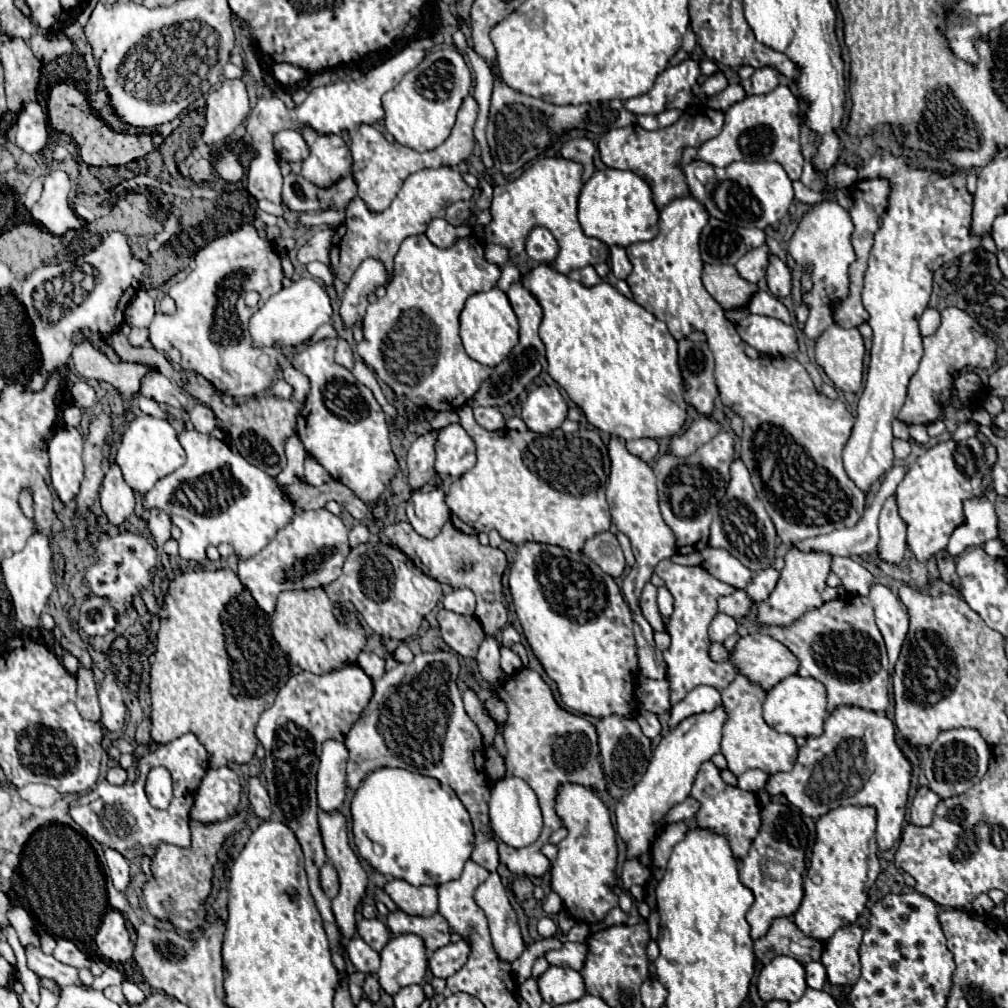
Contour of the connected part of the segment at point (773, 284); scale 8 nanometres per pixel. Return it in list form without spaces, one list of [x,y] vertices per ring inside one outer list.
[[[770,254],[770,258],[768,258],[766,282],[768,282],[770,294],[774,294],[778,298],[790,296],[790,288],[792,288],[792,268],[782,258],[778,258],[776,254]]]

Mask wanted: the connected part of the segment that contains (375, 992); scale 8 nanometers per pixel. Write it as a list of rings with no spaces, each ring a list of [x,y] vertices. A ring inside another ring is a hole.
[[[368,974],[368,976],[366,976],[366,980],[364,980],[362,990],[364,990],[364,994],[366,994],[372,1002],[378,1002],[378,1000],[380,1000],[380,986],[378,986],[376,976]]]

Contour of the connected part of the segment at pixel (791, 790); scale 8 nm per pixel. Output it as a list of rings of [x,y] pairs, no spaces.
[[[840,706],[824,722],[822,738],[820,736],[810,738],[806,746],[798,750],[798,760],[794,762],[794,768],[790,772],[772,774],[768,778],[766,792],[770,796],[778,796],[778,794],[786,796],[790,804],[794,804],[798,810],[802,810],[802,814],[810,818],[820,818],[828,810],[834,810],[838,806],[874,806],[876,818],[878,818],[878,826],[876,826],[878,848],[882,852],[890,850],[902,834],[906,800],[908,800],[908,790],[910,790],[910,776],[912,776],[912,766],[902,754],[902,750],[898,748],[894,734],[896,734],[894,724],[884,714],[866,712],[854,706]]]

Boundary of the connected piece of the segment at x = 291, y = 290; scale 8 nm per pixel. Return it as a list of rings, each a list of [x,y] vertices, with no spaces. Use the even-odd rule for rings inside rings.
[[[298,278],[278,294],[270,296],[262,308],[250,318],[250,336],[256,348],[264,346],[296,346],[310,338],[322,324],[330,322],[332,306],[326,290],[312,278]]]

